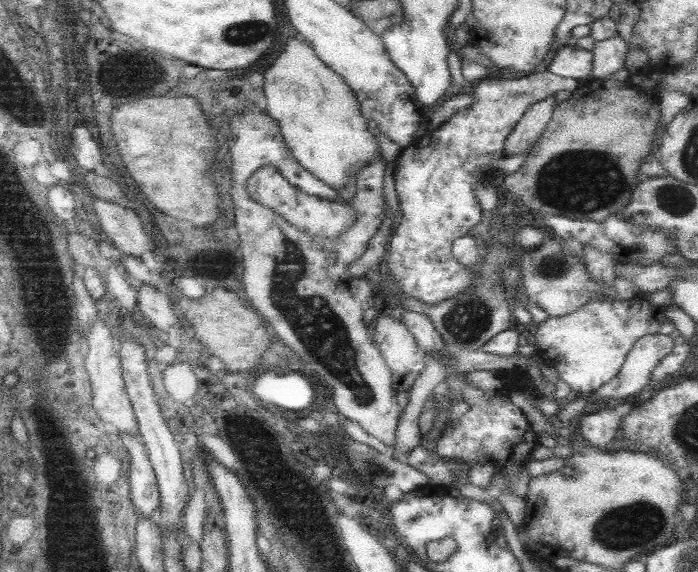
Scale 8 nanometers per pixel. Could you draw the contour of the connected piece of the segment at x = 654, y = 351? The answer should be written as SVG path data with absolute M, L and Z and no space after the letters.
M646 334L638 338L628 350L627 356L625 356L623 365L617 372L617 375L599 386L598 389L593 390L591 392L594 393L593 397L596 399L601 398L601 400L609 400L610 403L626 402L625 398L638 394L645 384L651 383L649 378L651 372L655 369L655 366L659 365L661 358L671 352L671 346L673 346L673 339L662 334Z

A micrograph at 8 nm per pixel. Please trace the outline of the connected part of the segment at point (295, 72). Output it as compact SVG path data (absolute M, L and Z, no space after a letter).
M296 37L285 40L272 65L263 72L262 80L266 116L277 124L290 156L329 188L345 188L343 182L353 170L359 168L360 173L361 168L379 158L377 139L359 115L351 90L315 56L307 43Z

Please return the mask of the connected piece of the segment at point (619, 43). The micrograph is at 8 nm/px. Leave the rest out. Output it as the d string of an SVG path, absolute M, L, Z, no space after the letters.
M618 35L613 38L607 38L599 42L593 42L591 48L592 65L589 77L599 78L599 80L609 79L609 76L624 68L625 53L628 45L619 38Z

